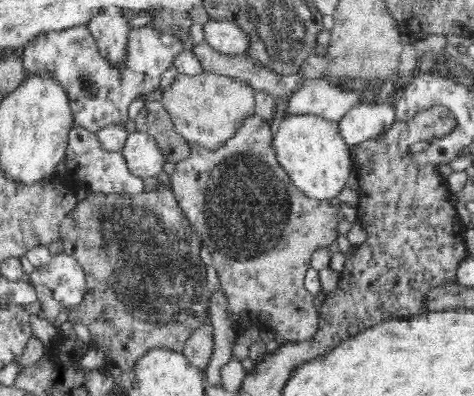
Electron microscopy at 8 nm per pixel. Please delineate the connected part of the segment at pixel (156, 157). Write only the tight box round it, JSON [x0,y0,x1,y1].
[120,130,166,179]

